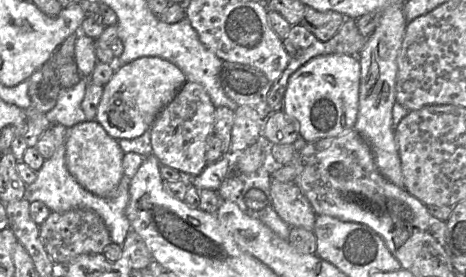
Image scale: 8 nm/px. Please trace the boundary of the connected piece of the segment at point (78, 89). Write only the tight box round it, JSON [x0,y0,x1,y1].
[45,76,89,128]

